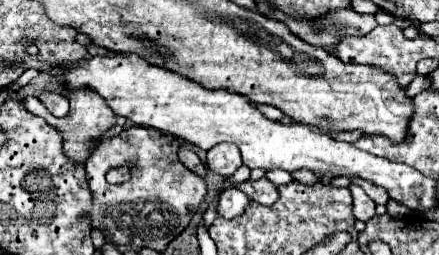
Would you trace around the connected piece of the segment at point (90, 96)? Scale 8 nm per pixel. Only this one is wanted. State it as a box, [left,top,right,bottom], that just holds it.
[22,87,116,161]

